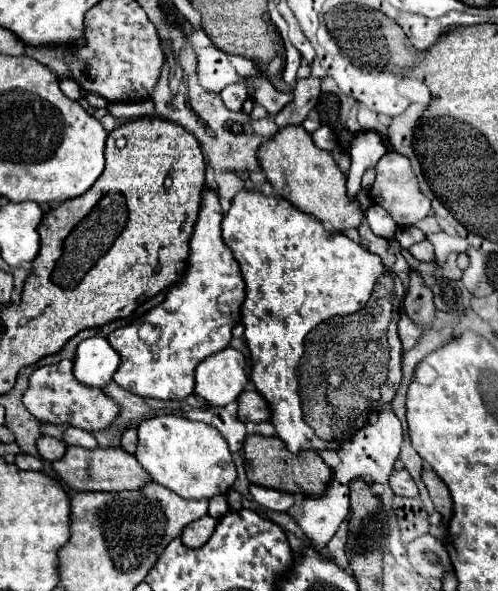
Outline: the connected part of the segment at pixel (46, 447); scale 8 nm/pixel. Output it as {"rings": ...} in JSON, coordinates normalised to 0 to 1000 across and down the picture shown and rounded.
{"rings":[[[84,738],[72,755],[76,755],[80,772],[88,778],[96,778],[96,782],[120,778],[129,772],[129,765],[133,765],[133,751],[124,745],[116,745],[116,741],[104,741],[104,738]]]}

